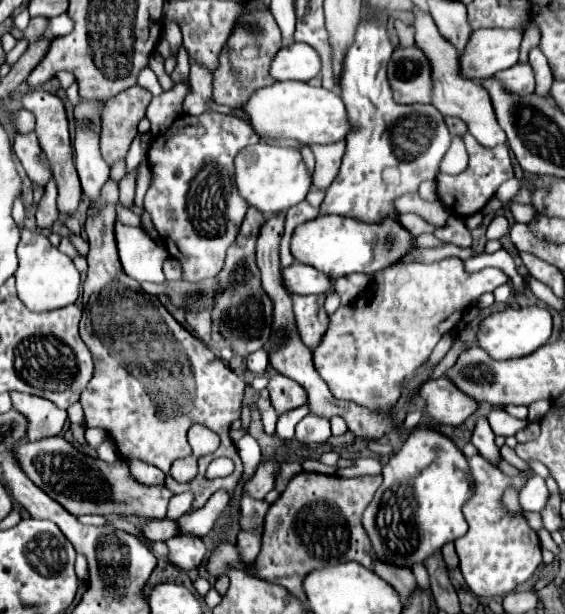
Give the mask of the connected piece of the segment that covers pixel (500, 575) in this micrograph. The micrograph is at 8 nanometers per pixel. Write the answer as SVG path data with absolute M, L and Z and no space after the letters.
M480 455L470 459L470 469L474 477L474 495L464 505L464 517L468 523L468 533L454 541L456 553L460 557L462 575L478 597L496 597L510 593L514 587L526 583L542 563L540 539L536 531L526 523L522 513L510 513L500 503L504 491L514 485L522 489L526 479L510 479L498 467L490 465Z

